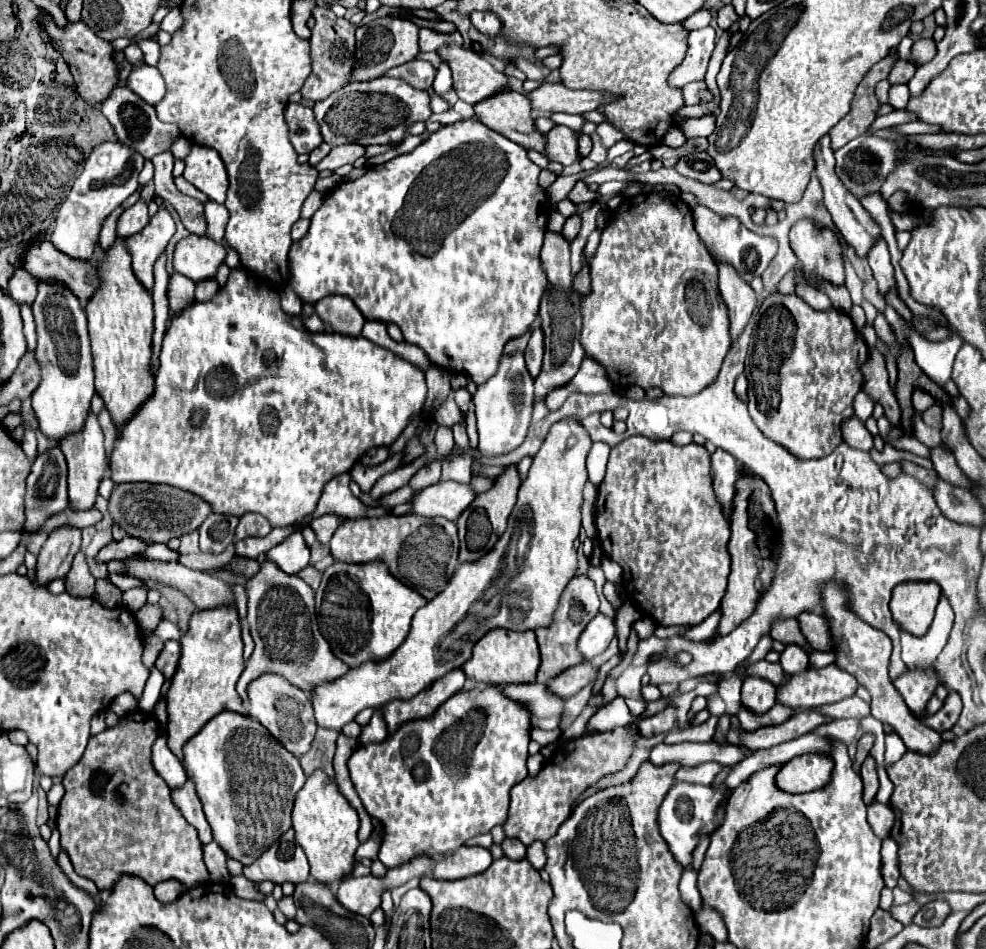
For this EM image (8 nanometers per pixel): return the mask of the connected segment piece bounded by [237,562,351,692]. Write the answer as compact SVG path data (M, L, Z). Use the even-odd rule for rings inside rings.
M265 562L261 570L247 580L247 622L255 642L255 650L247 660L247 666L237 682L237 688L247 686L259 678L259 674L271 672L281 674L299 690L309 692L309 686L317 682L333 682L351 668L341 662L329 648L327 640L321 636L315 616L315 594L313 590L297 576L285 574L277 564Z

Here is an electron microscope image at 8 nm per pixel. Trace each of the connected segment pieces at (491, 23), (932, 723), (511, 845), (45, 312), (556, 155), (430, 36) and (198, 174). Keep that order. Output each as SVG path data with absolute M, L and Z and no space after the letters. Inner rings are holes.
M477 10L477 14L471 14L471 22L477 30L481 30L483 34L489 34L489 36L495 36L497 30L501 28L501 20L497 20L491 10L487 10L487 12Z
M951 692L943 704L943 708L933 714L933 716L925 716L921 722L937 732L945 732L945 730L951 730L957 722L961 714L961 698L957 696L957 692Z
M505 838L501 848L503 848L505 856L511 858L511 860L521 860L521 858L525 858L525 852L527 852L527 848L521 846L521 842L517 842L513 838Z
M39 282L39 294L33 302L37 324L37 350L35 356L41 364L41 384L33 392L33 412L39 420L43 436L61 442L69 434L83 430L89 416L89 404L95 394L93 388L93 358L87 336L87 316L79 300L57 284Z
M555 126L547 134L547 156L563 166L569 166L579 160L577 152L577 134L565 126Z
M427 28L419 29L419 48L421 52L436 51L441 46L447 46L451 43L462 45L463 37L459 31L451 34L442 34Z
M193 144L189 156L185 156L183 162L183 178L201 190L209 200L223 204L227 198L229 180L219 154L213 148Z

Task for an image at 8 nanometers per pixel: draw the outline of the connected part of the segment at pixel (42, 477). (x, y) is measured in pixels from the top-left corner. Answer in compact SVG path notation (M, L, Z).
M51 448L47 454L37 456L31 474L27 476L25 492L25 532L39 532L47 518L59 514L67 508L67 464L61 448Z

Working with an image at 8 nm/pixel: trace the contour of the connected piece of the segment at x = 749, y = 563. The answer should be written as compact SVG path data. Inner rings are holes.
M751 472L741 476L741 482L737 482L737 510L733 510L731 532L733 532L729 540L731 574L729 574L725 598L721 598L721 606L719 606L721 620L713 636L729 634L733 628L737 628L743 620L747 620L755 612L757 600L763 592L769 590L777 568L777 552L773 550L779 534L775 504L769 486Z

